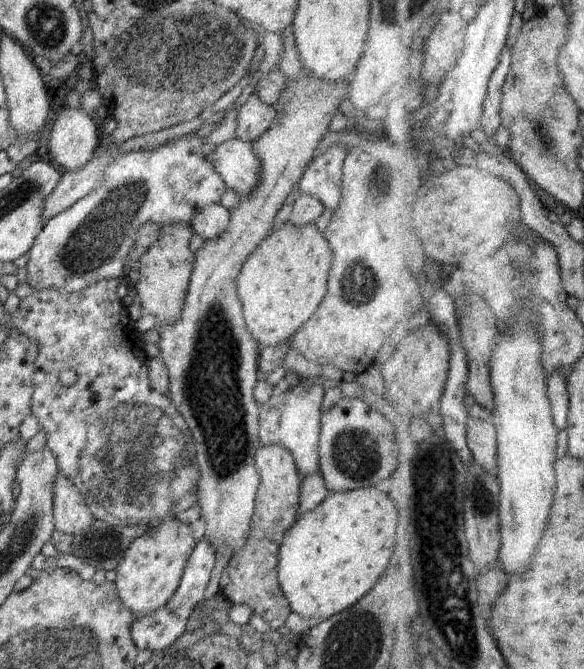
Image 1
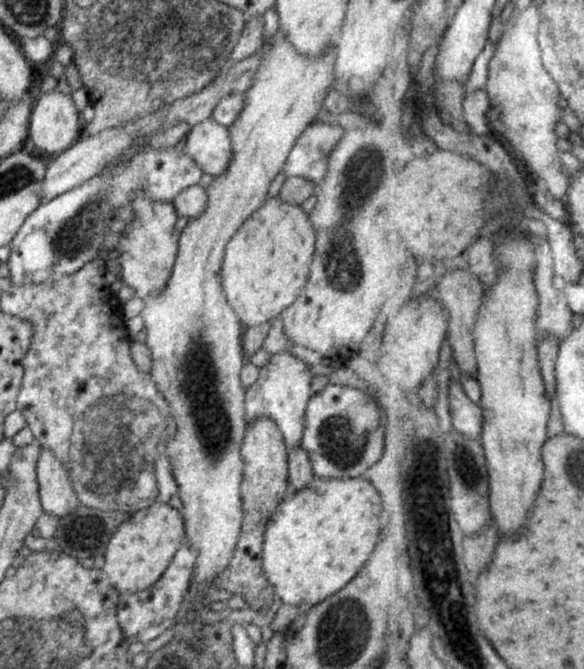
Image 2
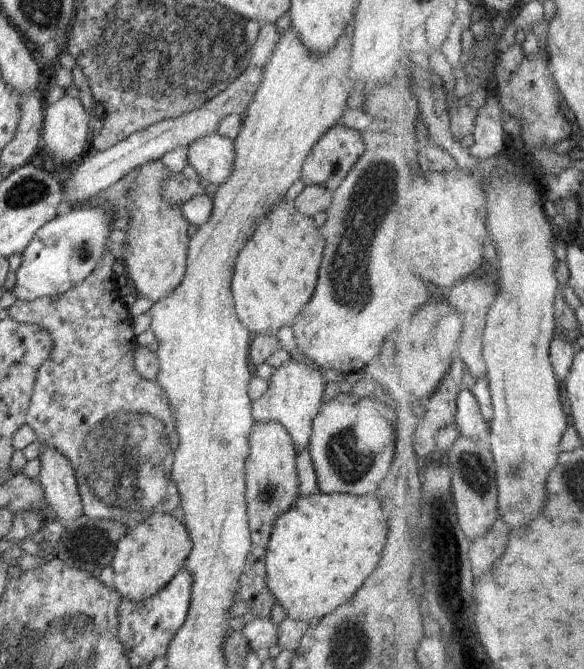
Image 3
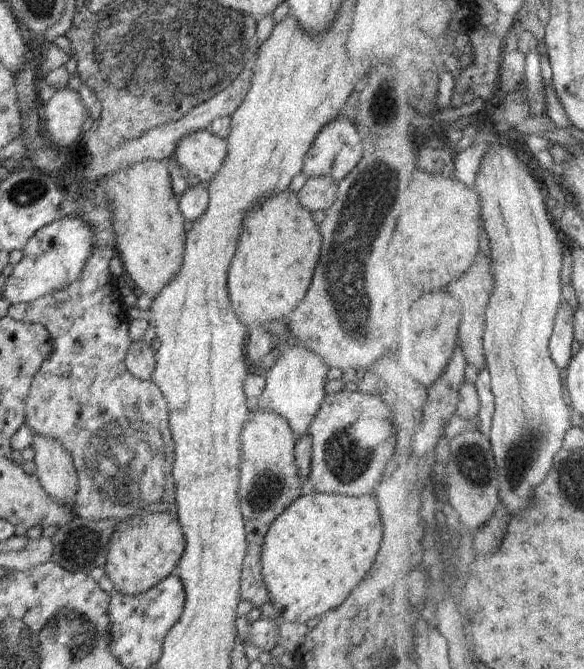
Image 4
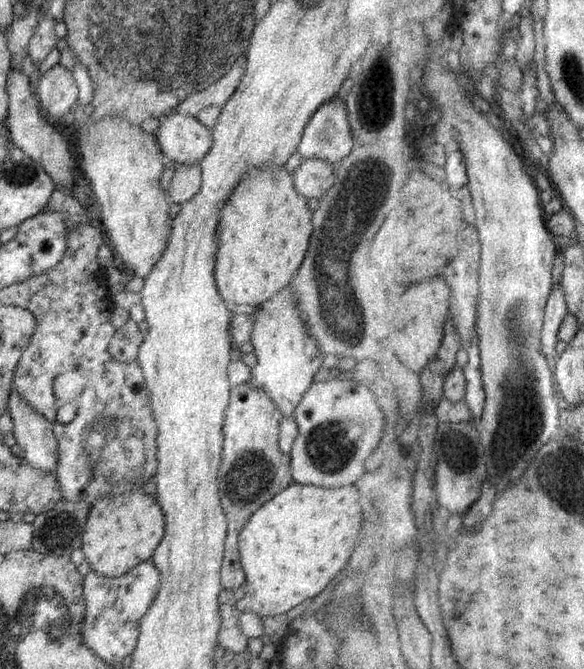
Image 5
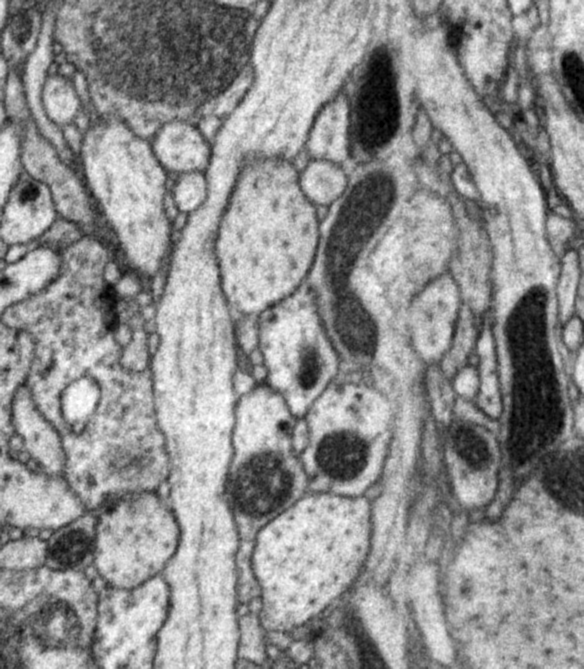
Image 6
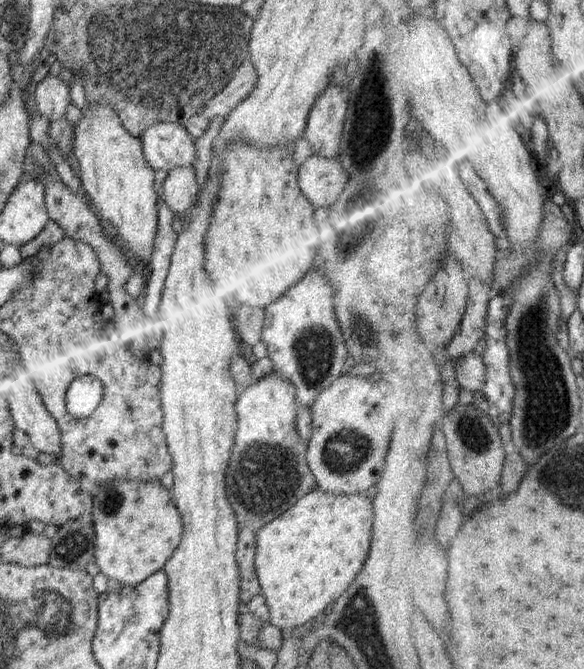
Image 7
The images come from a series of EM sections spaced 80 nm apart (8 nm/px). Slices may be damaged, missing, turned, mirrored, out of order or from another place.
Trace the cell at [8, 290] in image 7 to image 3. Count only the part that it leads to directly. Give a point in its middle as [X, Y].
[66, 252]

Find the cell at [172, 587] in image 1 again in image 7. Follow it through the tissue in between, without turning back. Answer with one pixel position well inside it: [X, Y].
[137, 525]

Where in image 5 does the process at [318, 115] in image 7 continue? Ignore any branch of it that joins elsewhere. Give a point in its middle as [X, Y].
[327, 136]

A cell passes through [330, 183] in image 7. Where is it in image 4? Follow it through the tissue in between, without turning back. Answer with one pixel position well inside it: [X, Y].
[319, 194]

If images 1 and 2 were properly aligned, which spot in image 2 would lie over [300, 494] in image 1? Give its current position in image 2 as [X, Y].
[290, 480]

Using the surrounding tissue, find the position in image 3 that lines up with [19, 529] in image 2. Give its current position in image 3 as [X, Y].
[29, 540]

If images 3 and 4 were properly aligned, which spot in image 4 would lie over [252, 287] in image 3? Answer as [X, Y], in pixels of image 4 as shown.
[252, 287]

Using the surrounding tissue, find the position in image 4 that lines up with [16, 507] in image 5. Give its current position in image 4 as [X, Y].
[32, 525]

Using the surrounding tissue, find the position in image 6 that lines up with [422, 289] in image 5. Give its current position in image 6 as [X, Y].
[432, 295]

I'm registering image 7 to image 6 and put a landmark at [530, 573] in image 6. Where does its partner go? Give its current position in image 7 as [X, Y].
[535, 570]

